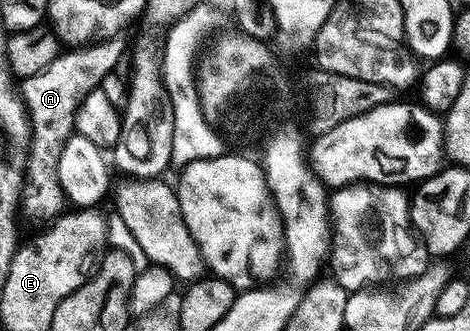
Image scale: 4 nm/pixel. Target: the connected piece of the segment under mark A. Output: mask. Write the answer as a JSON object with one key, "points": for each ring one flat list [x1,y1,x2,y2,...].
{"points":[[121,36,109,37,106,41,91,43,85,47,74,47,59,52,58,58,44,71,20,81,20,96,26,104,26,115,30,118,30,158,26,160,24,174,25,189,20,205,30,217,54,219,63,212,64,192,58,178,58,164,66,141,75,136,74,120,86,96,96,88,110,72,119,68,122,56,127,56,128,45]]}

